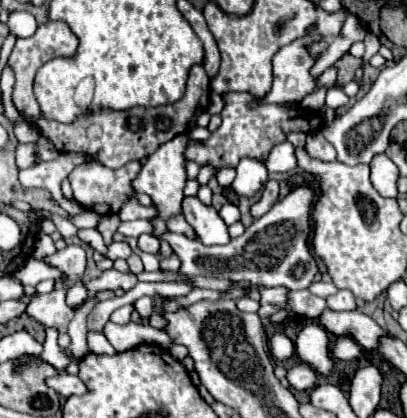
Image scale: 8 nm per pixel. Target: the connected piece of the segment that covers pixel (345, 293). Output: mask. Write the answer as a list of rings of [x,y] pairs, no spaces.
[[[340,289],[336,295],[328,297],[326,301],[328,301],[328,309],[332,309],[332,311],[350,311],[350,309],[356,309],[354,295],[348,289]]]

